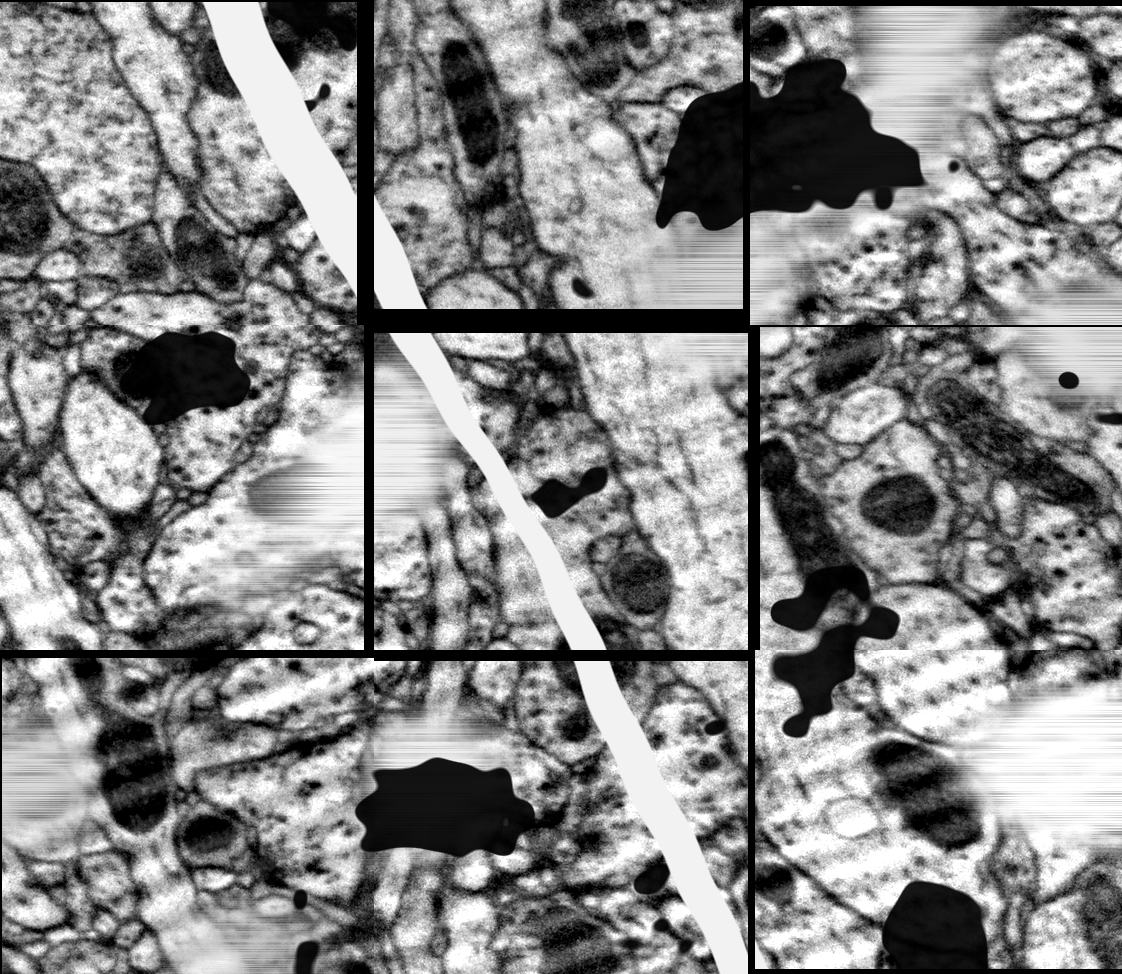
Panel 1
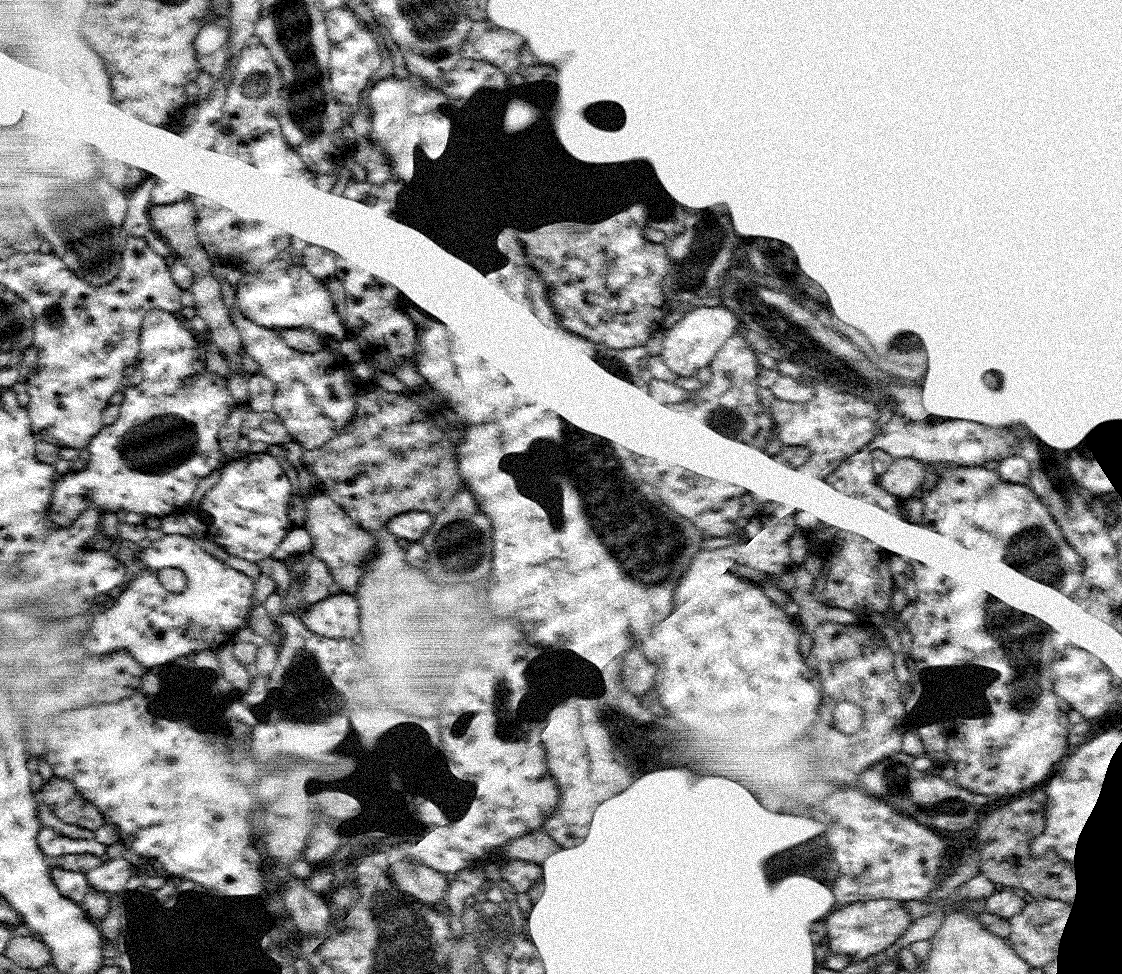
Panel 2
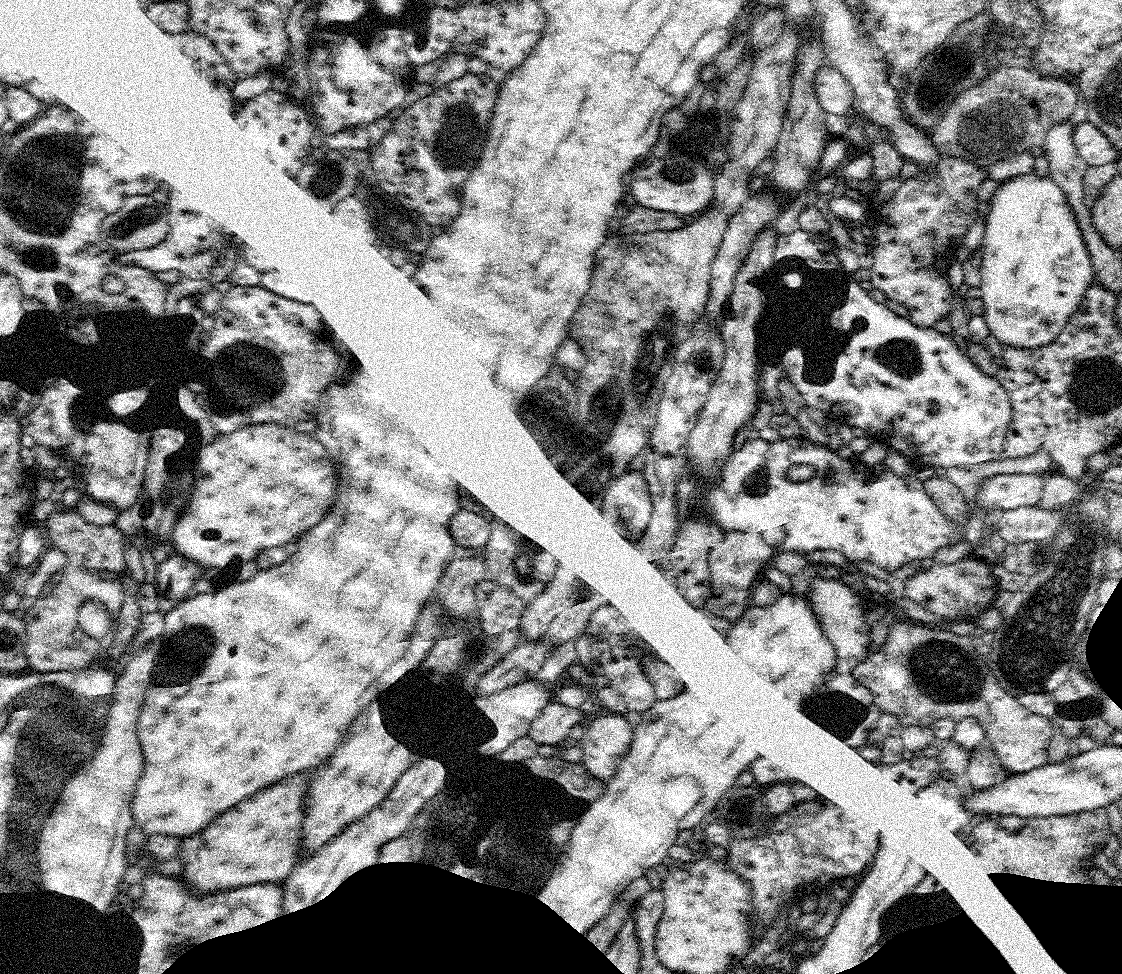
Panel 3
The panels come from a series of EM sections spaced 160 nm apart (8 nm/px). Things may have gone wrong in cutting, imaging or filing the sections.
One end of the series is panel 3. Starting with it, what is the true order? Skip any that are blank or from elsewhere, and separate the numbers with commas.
3, 1, 2

